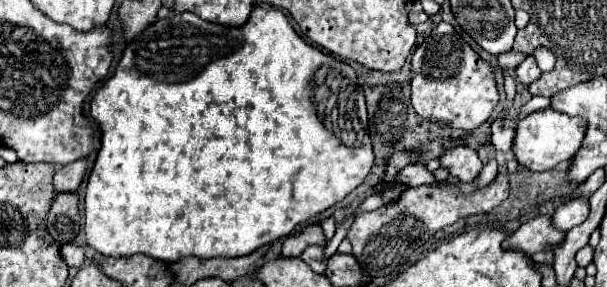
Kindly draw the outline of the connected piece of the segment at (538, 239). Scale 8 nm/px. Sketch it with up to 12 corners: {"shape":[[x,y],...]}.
{"shape":[[539,215],[523,223],[503,247],[551,251],[563,243],[551,217]]}

